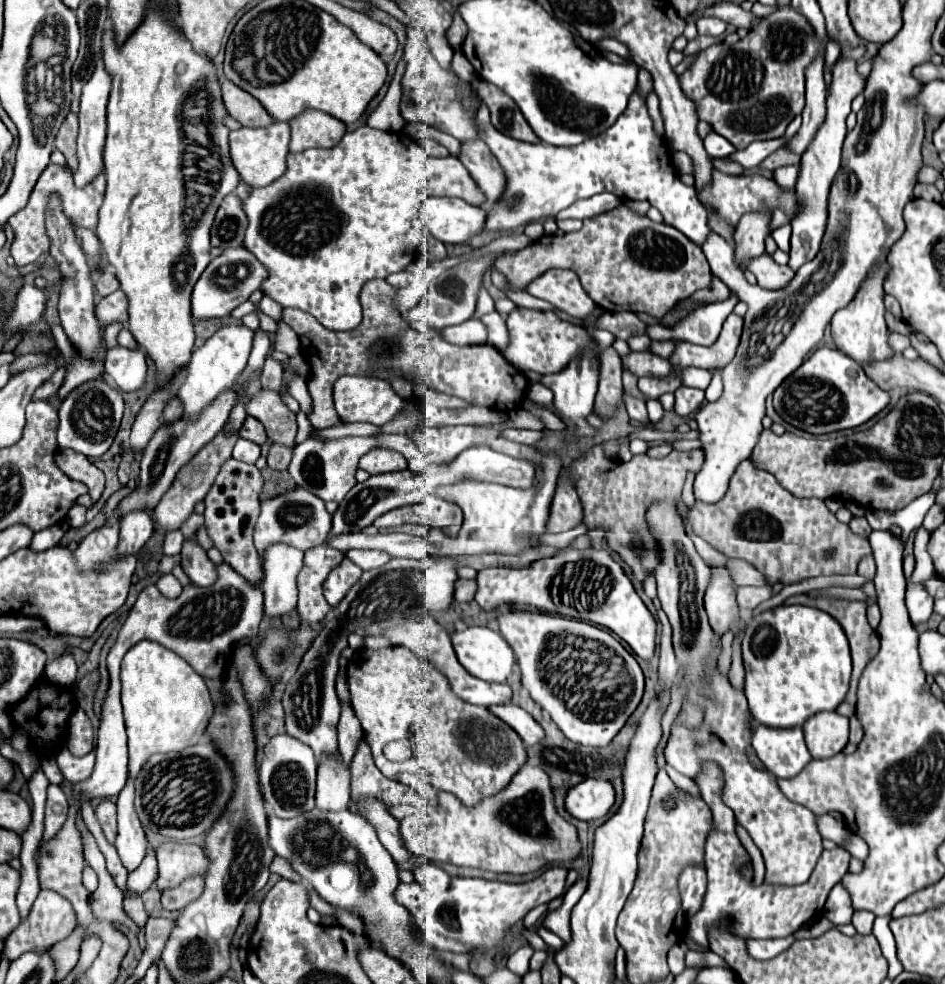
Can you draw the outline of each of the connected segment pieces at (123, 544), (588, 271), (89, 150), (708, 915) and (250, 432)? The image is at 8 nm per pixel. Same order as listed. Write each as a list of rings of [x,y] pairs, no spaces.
[[[132,511],[132,515],[126,515],[120,525],[120,541],[118,541],[118,559],[124,559],[126,555],[136,555],[140,547],[152,537],[154,525],[146,511]]]
[[[620,205],[608,213],[602,213],[592,219],[584,219],[584,227],[574,233],[564,233],[562,237],[544,235],[532,241],[526,249],[514,251],[512,255],[498,255],[498,271],[506,275],[510,287],[524,290],[526,285],[552,267],[572,269],[578,273],[584,291],[590,299],[602,307],[604,311],[632,311],[632,313],[648,313],[652,317],[662,317],[666,311],[674,307],[674,303],[690,297],[698,289],[706,289],[712,285],[712,271],[702,249],[690,239],[686,239],[678,229],[666,223],[654,223],[646,215],[632,211],[628,205]]]
[[[102,59],[96,65],[96,71],[92,79],[82,89],[80,99],[80,135],[78,135],[78,161],[80,167],[74,173],[74,183],[78,189],[92,183],[98,175],[104,173],[104,143],[106,143],[106,103],[110,93],[110,75],[106,75],[106,69],[102,67]]]
[[[706,765],[706,771],[702,771],[702,775],[698,775],[698,779],[694,781],[698,783],[702,791],[702,799],[712,811],[712,831],[706,839],[706,851],[704,851],[704,865],[708,871],[706,903],[702,905],[702,911],[698,911],[698,915],[692,915],[688,919],[686,937],[698,947],[704,947],[702,943],[706,941],[708,927],[724,917],[734,919],[732,929],[744,939],[774,939],[774,937],[786,937],[798,931],[804,923],[808,923],[816,913],[824,909],[830,889],[848,873],[850,853],[842,847],[824,851],[810,879],[802,885],[768,885],[768,883],[754,885],[754,881],[742,873],[742,869],[748,867],[752,859],[734,831],[734,825],[736,825],[734,813],[720,799],[720,791],[722,791],[720,767]]]
[[[246,417],[246,423],[242,425],[240,437],[242,437],[242,439],[248,439],[248,441],[252,441],[252,443],[256,443],[256,445],[264,445],[264,441],[266,441],[266,431],[264,431],[262,423],[258,423],[258,419]]]

